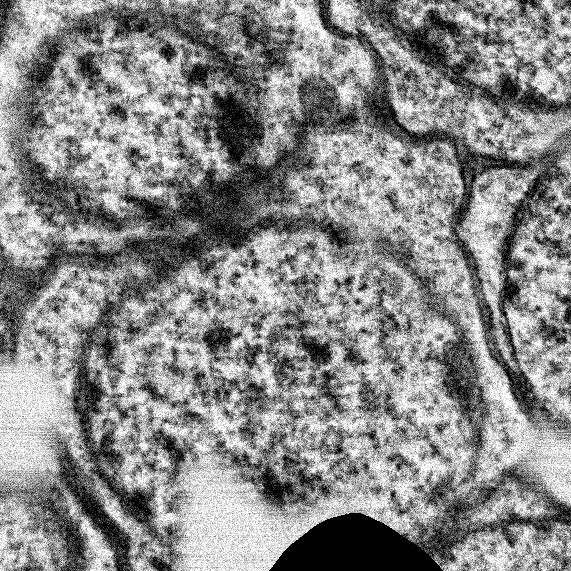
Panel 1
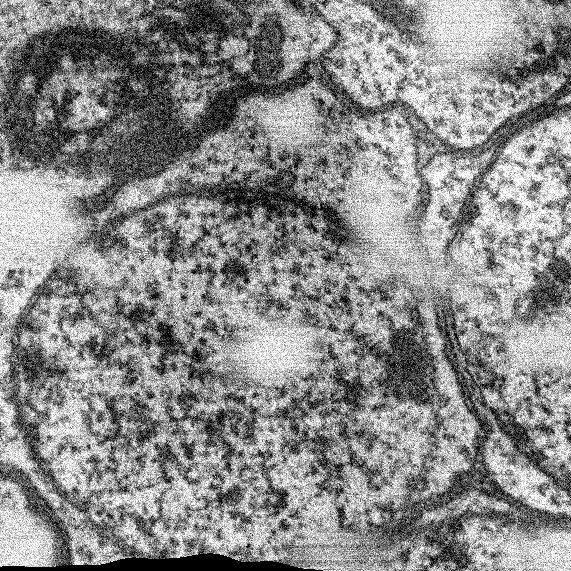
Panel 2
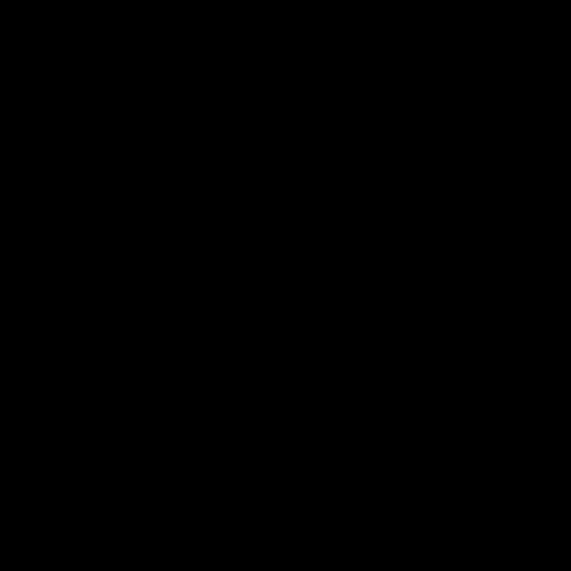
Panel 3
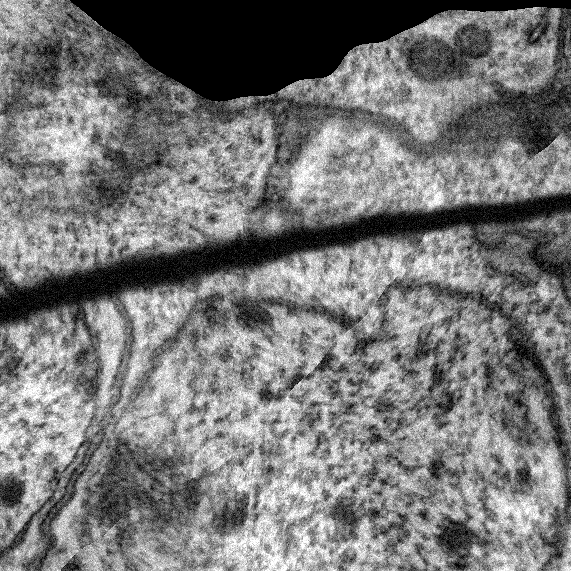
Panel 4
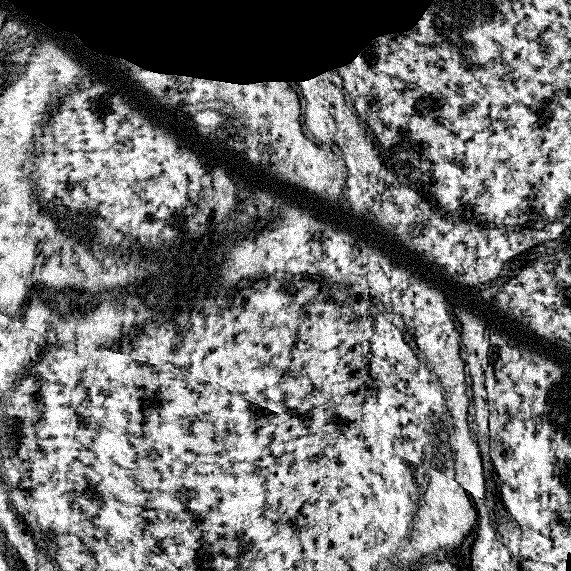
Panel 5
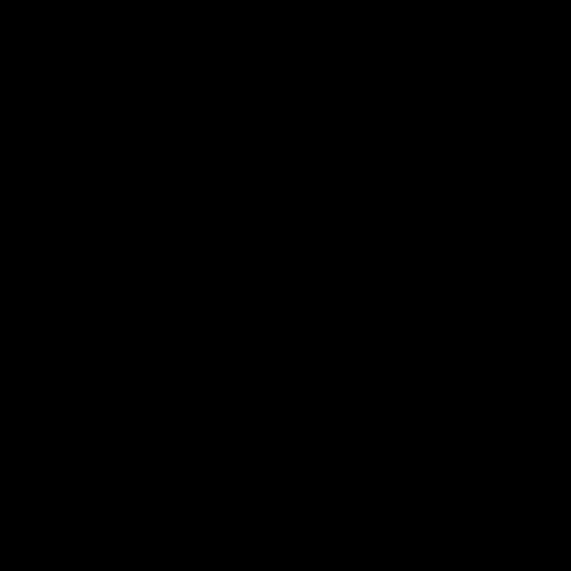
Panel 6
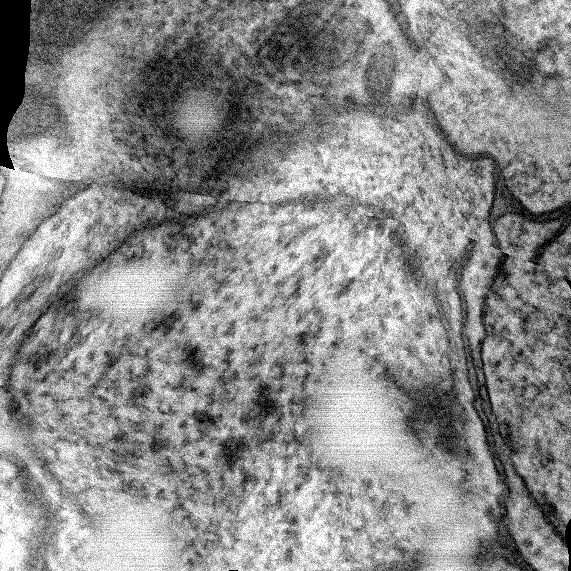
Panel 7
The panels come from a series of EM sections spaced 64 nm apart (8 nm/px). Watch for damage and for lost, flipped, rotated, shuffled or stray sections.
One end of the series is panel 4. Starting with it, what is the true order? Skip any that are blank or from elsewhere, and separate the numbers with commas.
4, 7, 2, 5, 1

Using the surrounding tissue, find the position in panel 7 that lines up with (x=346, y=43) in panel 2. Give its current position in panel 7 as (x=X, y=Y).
(x=453, y=89)

